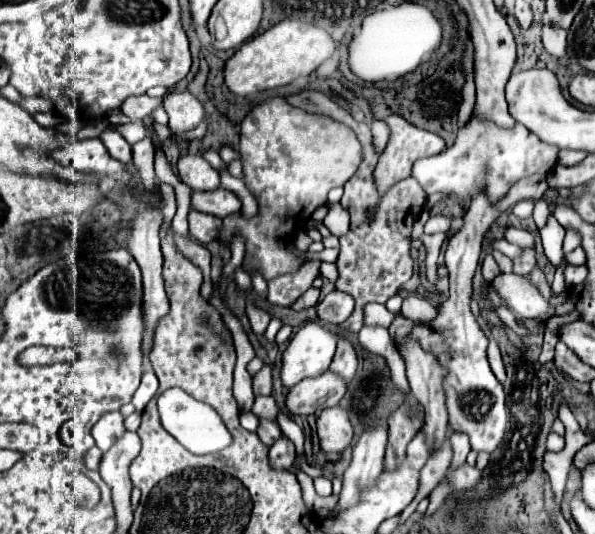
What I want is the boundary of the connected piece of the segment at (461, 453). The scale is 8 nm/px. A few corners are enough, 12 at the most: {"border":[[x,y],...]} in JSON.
{"border":[[451,434],[453,464],[465,462],[471,446],[467,434]]}

